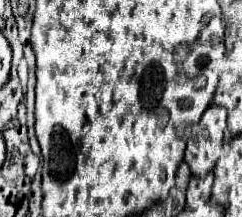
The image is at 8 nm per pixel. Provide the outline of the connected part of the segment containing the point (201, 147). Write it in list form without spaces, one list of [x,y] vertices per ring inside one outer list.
[[[208,108],[200,122],[194,126],[188,146],[186,146],[186,164],[190,166],[192,176],[204,176],[214,170],[224,144],[226,130],[226,112],[224,108]]]

